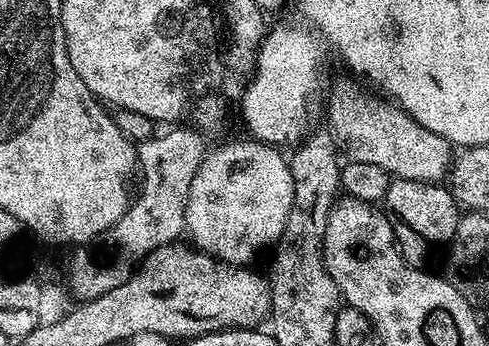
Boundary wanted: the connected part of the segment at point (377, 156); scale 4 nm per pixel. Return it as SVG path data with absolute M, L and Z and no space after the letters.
M338 84L330 96L330 105L326 108L326 124L337 151L347 161L372 162L372 166L380 166L391 178L399 180L429 180L438 182L447 175L452 159L452 145L446 137L432 134L420 122L416 122L406 111L389 99L370 92L358 92L354 84Z

